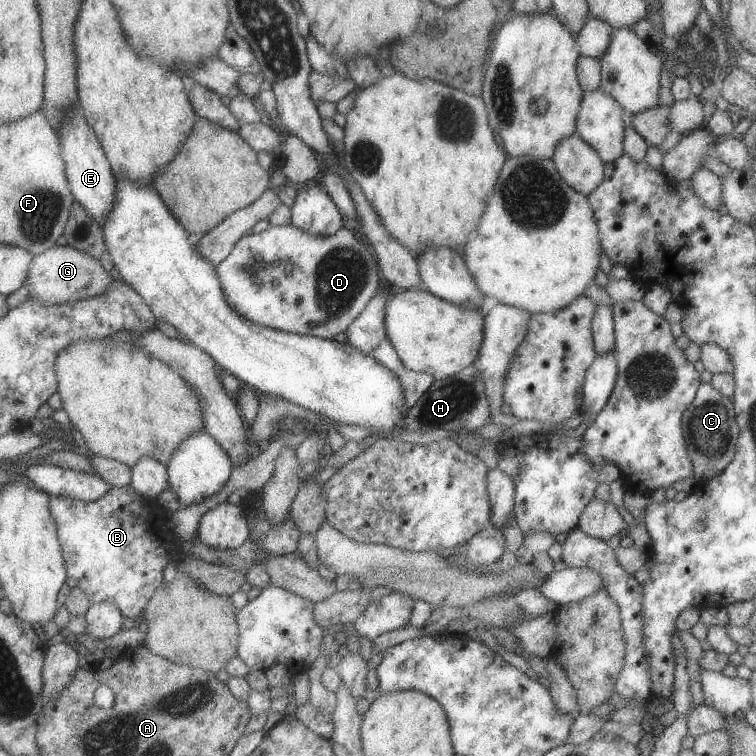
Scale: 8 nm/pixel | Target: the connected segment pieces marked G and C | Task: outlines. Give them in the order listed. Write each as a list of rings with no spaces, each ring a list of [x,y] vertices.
[[[54,245],[32,259],[25,284],[30,300],[38,300],[40,304],[50,306],[50,304],[64,304],[96,298],[96,296],[104,294],[112,282],[116,282],[116,280],[104,269],[101,259],[84,254],[70,245]]]
[[[702,382],[698,387],[694,402],[686,409],[682,417],[683,437],[686,450],[694,464],[692,478],[697,484],[720,474],[736,456],[740,430],[735,418],[733,398],[726,398],[720,394],[712,383]]]

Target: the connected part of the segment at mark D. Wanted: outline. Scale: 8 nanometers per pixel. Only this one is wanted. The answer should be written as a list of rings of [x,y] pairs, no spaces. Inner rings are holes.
[[[292,223],[288,226],[269,226],[264,232],[242,236],[232,252],[215,267],[228,304],[240,316],[254,324],[280,332],[293,332],[321,339],[334,339],[348,330],[348,326],[374,298],[380,288],[381,278],[379,262],[373,248],[360,242],[353,231],[342,227],[334,236],[312,236]]]

